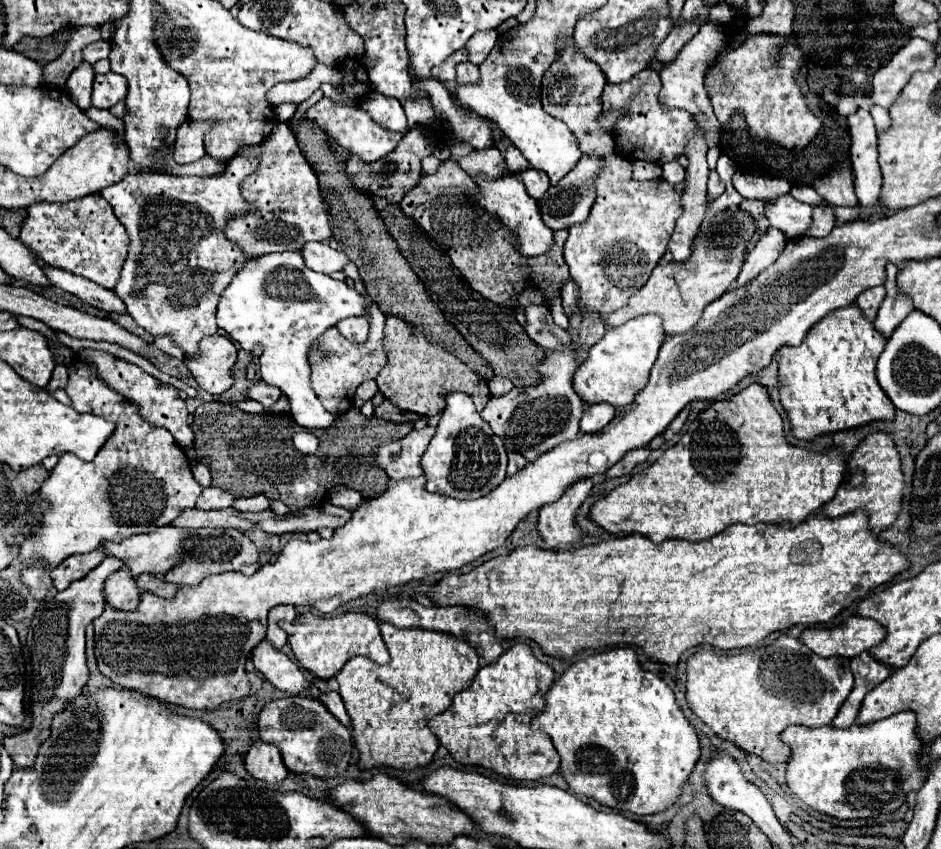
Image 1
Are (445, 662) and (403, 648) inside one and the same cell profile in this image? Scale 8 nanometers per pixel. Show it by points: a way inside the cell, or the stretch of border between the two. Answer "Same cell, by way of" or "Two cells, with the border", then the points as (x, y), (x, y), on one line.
Same cell, by way of (422, 654)

